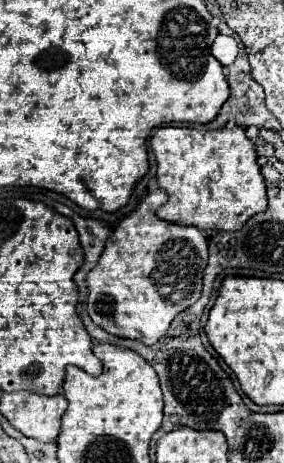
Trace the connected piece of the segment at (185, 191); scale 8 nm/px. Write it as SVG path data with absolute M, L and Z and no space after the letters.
M160 126L150 138L158 164L158 184L166 190L168 202L156 216L190 224L196 228L240 230L248 218L266 210L266 184L256 164L256 150L242 126L224 126L200 132L196 128Z

